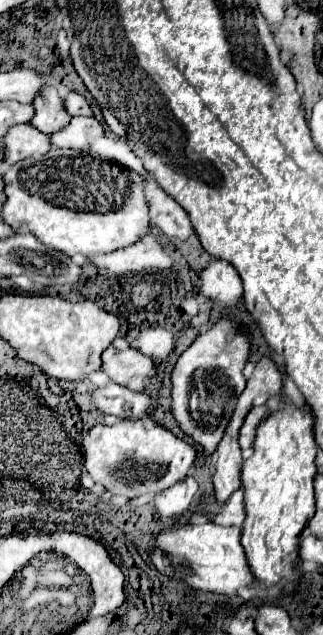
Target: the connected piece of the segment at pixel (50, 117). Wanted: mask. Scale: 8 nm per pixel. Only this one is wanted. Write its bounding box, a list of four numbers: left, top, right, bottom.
[29,86,71,134]

